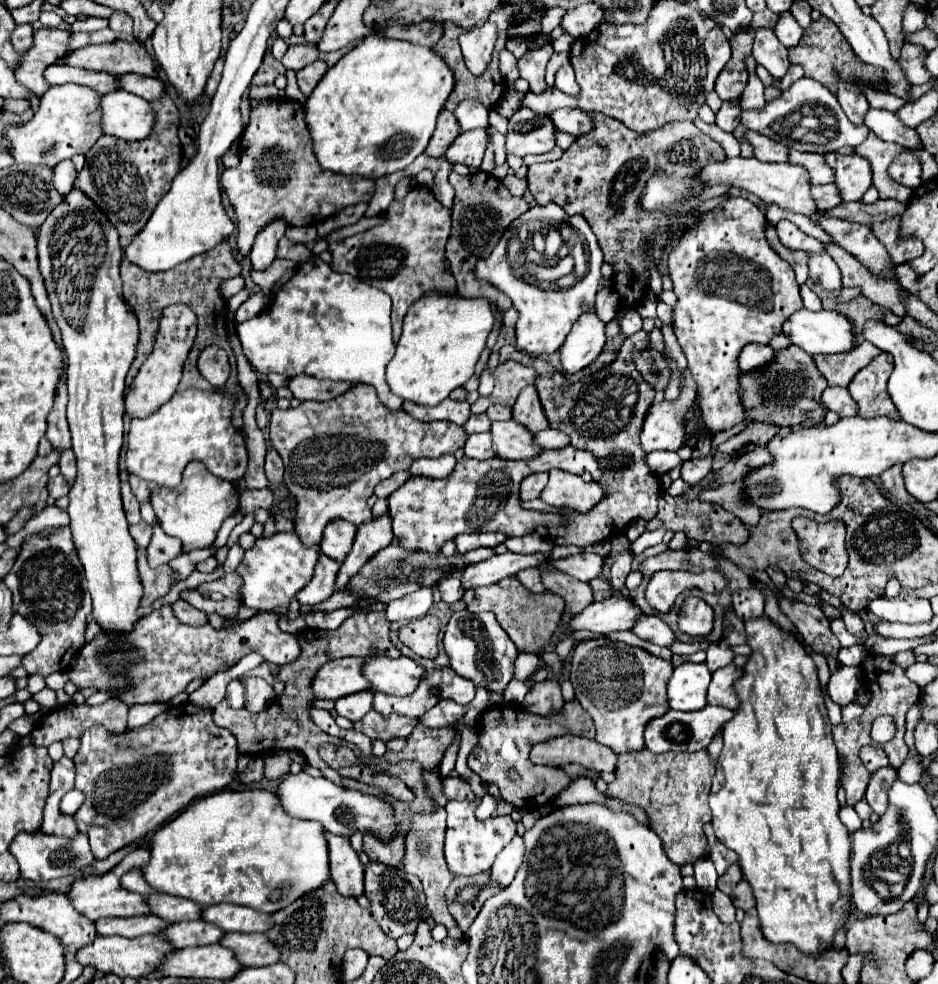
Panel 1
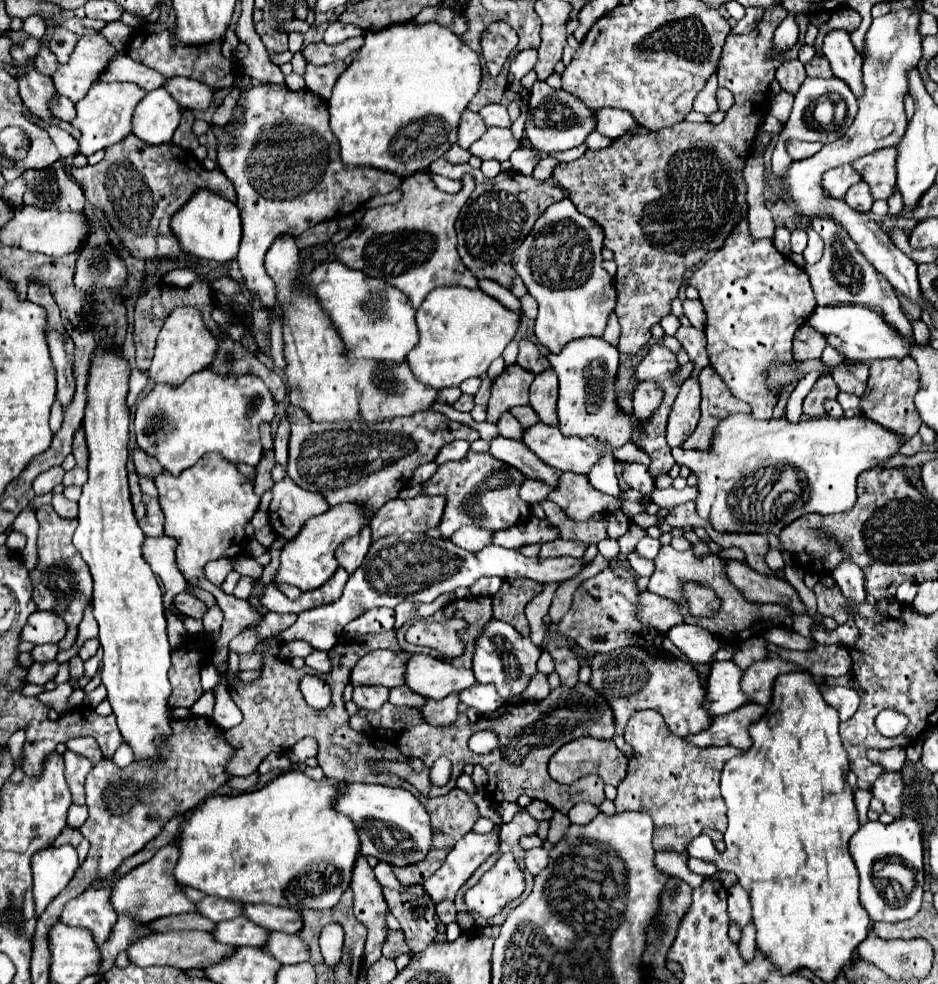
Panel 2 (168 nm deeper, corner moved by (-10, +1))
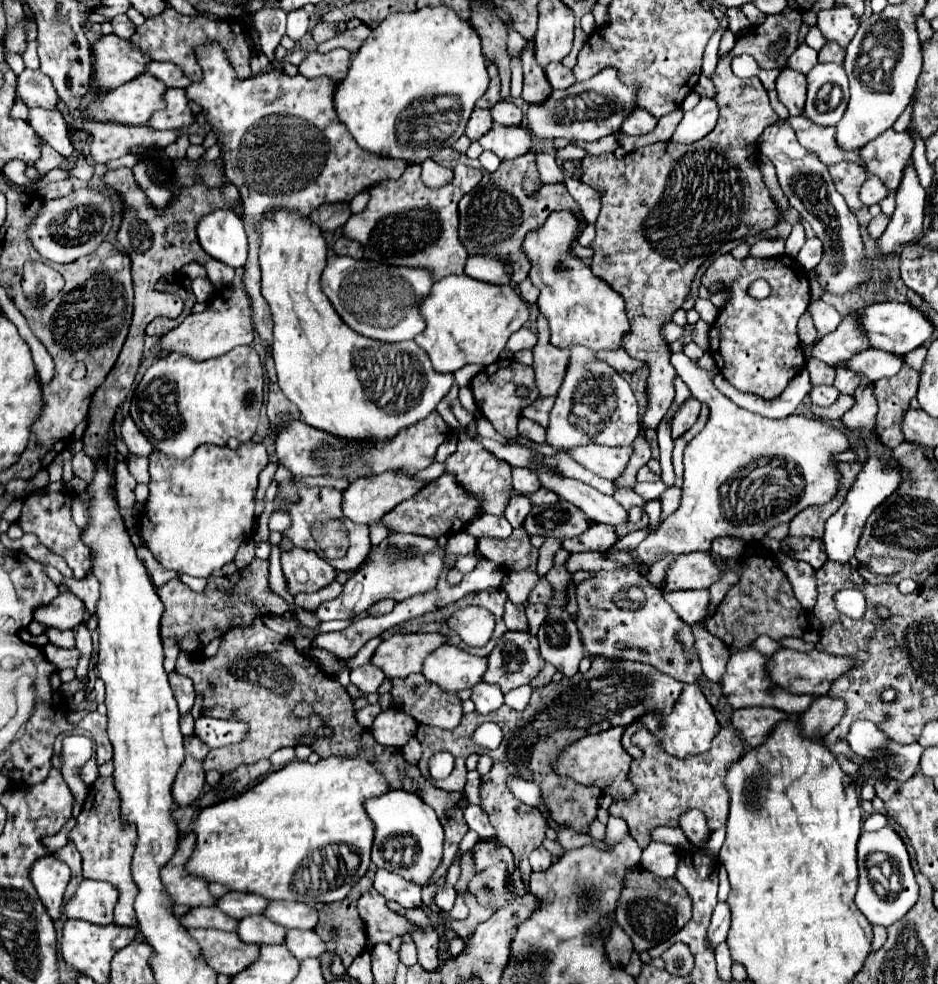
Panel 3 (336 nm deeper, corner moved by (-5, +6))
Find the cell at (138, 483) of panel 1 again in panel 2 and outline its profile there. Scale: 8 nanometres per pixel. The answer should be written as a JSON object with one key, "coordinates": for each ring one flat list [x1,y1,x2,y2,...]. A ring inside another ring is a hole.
{"coordinates":[[134,448,132,450,132,458,134,458,134,464,136,464,138,476,150,476,150,478,154,478,162,470,162,466,158,464,158,460,152,458,152,456,148,456,144,450]]}

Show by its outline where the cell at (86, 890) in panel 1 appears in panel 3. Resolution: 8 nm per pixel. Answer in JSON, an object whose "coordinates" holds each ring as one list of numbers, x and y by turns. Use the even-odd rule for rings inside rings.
{"coordinates":[[183,835,179,837,179,847,175,855,161,867,161,883,175,905,215,905,215,897,207,891,207,881,193,877,185,871,185,861,189,859,191,851,195,847,195,835]]}

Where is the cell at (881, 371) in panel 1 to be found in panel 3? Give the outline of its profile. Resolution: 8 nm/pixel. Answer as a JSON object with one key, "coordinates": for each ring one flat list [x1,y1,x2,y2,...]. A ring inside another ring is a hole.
{"coordinates":[[903,363,899,375,873,383,875,399,879,405,875,417,875,433,879,435,879,441,889,449,903,443,903,415,909,407,909,401,917,395,917,387,919,373,907,363]]}

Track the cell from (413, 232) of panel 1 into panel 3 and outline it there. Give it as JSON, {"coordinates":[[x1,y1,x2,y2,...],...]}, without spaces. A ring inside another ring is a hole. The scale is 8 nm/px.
{"coordinates":[[409,165,405,173,397,181,381,181,369,189,371,199,363,213,351,215,343,227,343,237,357,241,363,247,363,255,369,261,385,261,393,267,421,267,431,271,431,279,439,281,447,275,463,275,463,267,467,261,467,251,463,249,457,235,457,203,469,193,482,179,479,169,457,165,453,169,455,177,449,185,441,189,429,189,421,181,421,165]]}

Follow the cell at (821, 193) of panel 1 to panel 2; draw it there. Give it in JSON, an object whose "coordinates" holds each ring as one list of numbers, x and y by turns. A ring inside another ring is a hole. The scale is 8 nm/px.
{"coordinates":[[860,182,860,184,854,184,848,194,846,194,846,202,850,208,858,210,858,212,870,212,872,204,874,204,874,198,872,198,872,192,870,192,870,186,866,182]]}

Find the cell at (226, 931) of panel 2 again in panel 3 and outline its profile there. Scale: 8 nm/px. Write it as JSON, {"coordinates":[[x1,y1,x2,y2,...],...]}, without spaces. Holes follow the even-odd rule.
{"coordinates":[[251,915,237,921,237,935,245,943,283,943,285,939,285,927,271,923,263,915]]}

